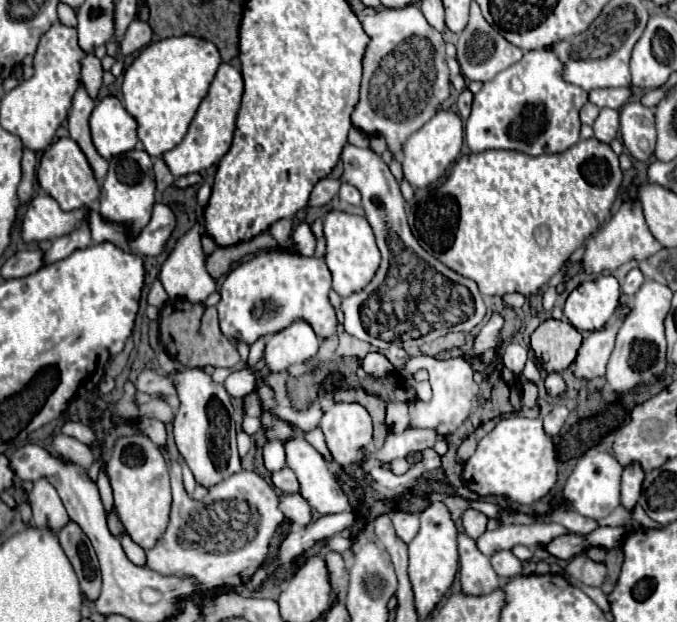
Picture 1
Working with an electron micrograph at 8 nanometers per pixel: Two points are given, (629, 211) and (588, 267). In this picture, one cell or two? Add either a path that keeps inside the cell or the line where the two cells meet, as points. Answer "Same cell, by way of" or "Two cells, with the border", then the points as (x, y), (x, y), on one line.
Same cell, by way of (608, 237)

